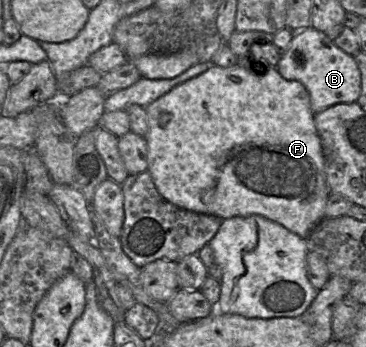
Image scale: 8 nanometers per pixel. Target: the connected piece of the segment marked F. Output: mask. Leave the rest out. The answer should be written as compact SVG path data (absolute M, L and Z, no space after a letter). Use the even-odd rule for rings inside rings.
M212 64L209 69L207 69L205 72L202 74L191 78L182 84L179 84L178 86L172 88L168 93L165 95L161 96L151 104L149 104L146 108L146 114L147 114L147 123L148 123L148 132L145 137L146 142L147 142L147 162L148 162L148 172L151 175L153 182L156 186L156 189L158 192L170 203L174 204L177 207L190 210L193 212L198 212L198 213L203 213L203 214L210 214L210 215L215 215L223 220L231 218L231 217L247 217L251 215L260 215L263 216L267 219L270 219L274 222L277 222L284 226L286 229L291 231L292 233L300 236L301 238L306 238L309 233L312 231L312 229L322 220L325 218L325 207L327 204L327 200L331 194L331 191L329 189L329 185L327 182L327 177L326 177L326 172L325 172L325 159L323 155L323 148L321 144L320 137L317 133L317 129L315 126L315 114L311 108L310 104L310 96L309 93L306 89L306 87L299 81L296 80L287 80L284 79L280 73L278 72L276 67L270 67L269 65L261 65L265 69L264 74L256 74L253 73L249 70L246 70L238 65L228 67L228 68L223 68L219 67L217 65Z

